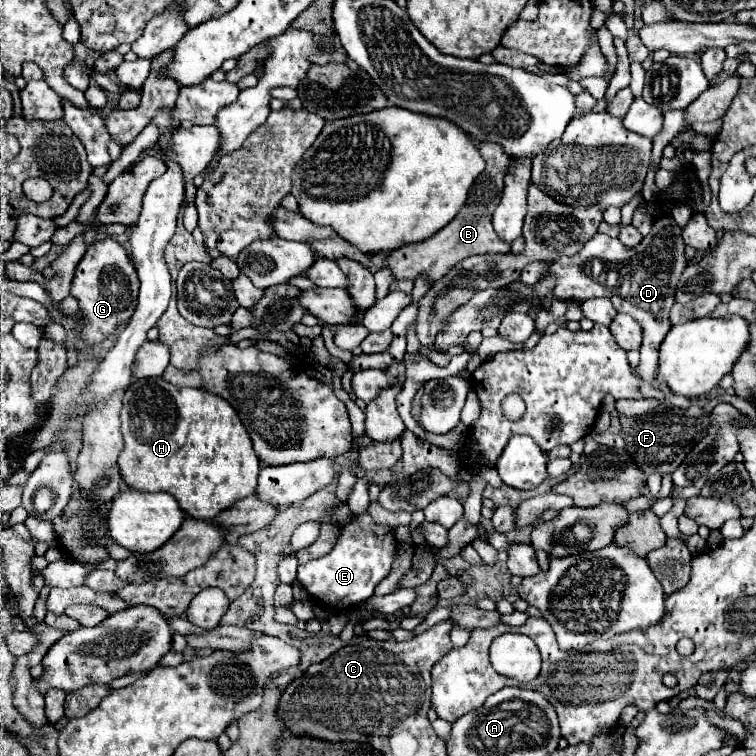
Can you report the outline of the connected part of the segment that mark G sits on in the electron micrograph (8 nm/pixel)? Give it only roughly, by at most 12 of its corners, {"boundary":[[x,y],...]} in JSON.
{"boundary":[[92,243],[70,295],[92,347],[132,317],[140,281],[120,243]]}

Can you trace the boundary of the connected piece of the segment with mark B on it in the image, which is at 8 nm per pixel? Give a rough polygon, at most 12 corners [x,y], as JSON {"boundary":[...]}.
{"boundary":[[480,143],[486,169],[466,205],[430,239],[404,245],[384,267],[396,281],[436,283],[456,263],[510,253],[492,211],[512,157]]}

